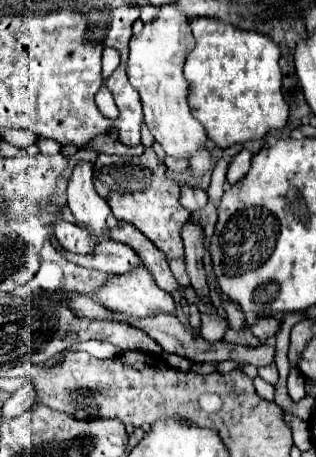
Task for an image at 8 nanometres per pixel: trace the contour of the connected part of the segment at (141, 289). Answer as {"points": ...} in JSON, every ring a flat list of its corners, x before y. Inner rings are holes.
{"points":[[144,264,132,268,128,274,110,276,106,284,96,290,96,296,110,310,140,318,158,312,176,312,172,296,156,286,150,270]]}

